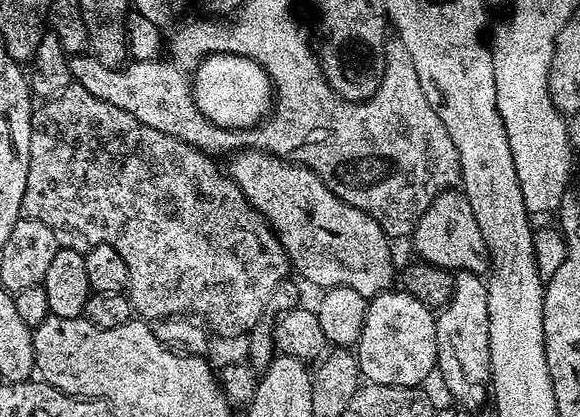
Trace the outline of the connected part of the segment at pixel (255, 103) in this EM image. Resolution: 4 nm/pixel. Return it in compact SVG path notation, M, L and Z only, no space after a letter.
M210 53L203 58L192 70L191 92L199 111L211 123L228 129L249 129L261 124L269 116L273 104L273 85L263 67L237 53Z

